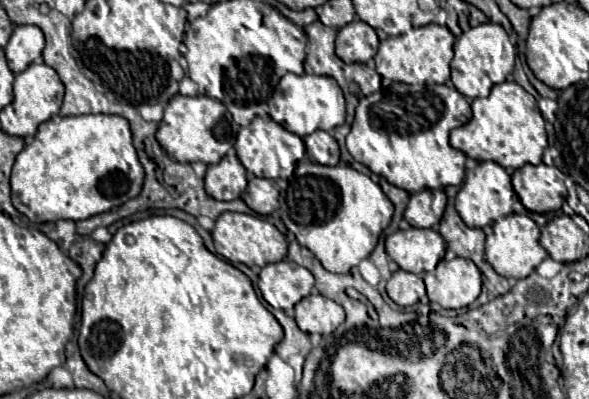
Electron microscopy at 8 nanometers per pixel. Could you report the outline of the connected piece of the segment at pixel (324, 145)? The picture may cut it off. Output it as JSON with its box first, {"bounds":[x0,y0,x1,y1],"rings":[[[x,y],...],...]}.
{"bounds":[305,130,339,166],"rings":[[[317,130],[309,136],[305,136],[305,146],[307,146],[307,156],[313,162],[323,164],[323,166],[339,164],[339,144],[327,132]]]}

